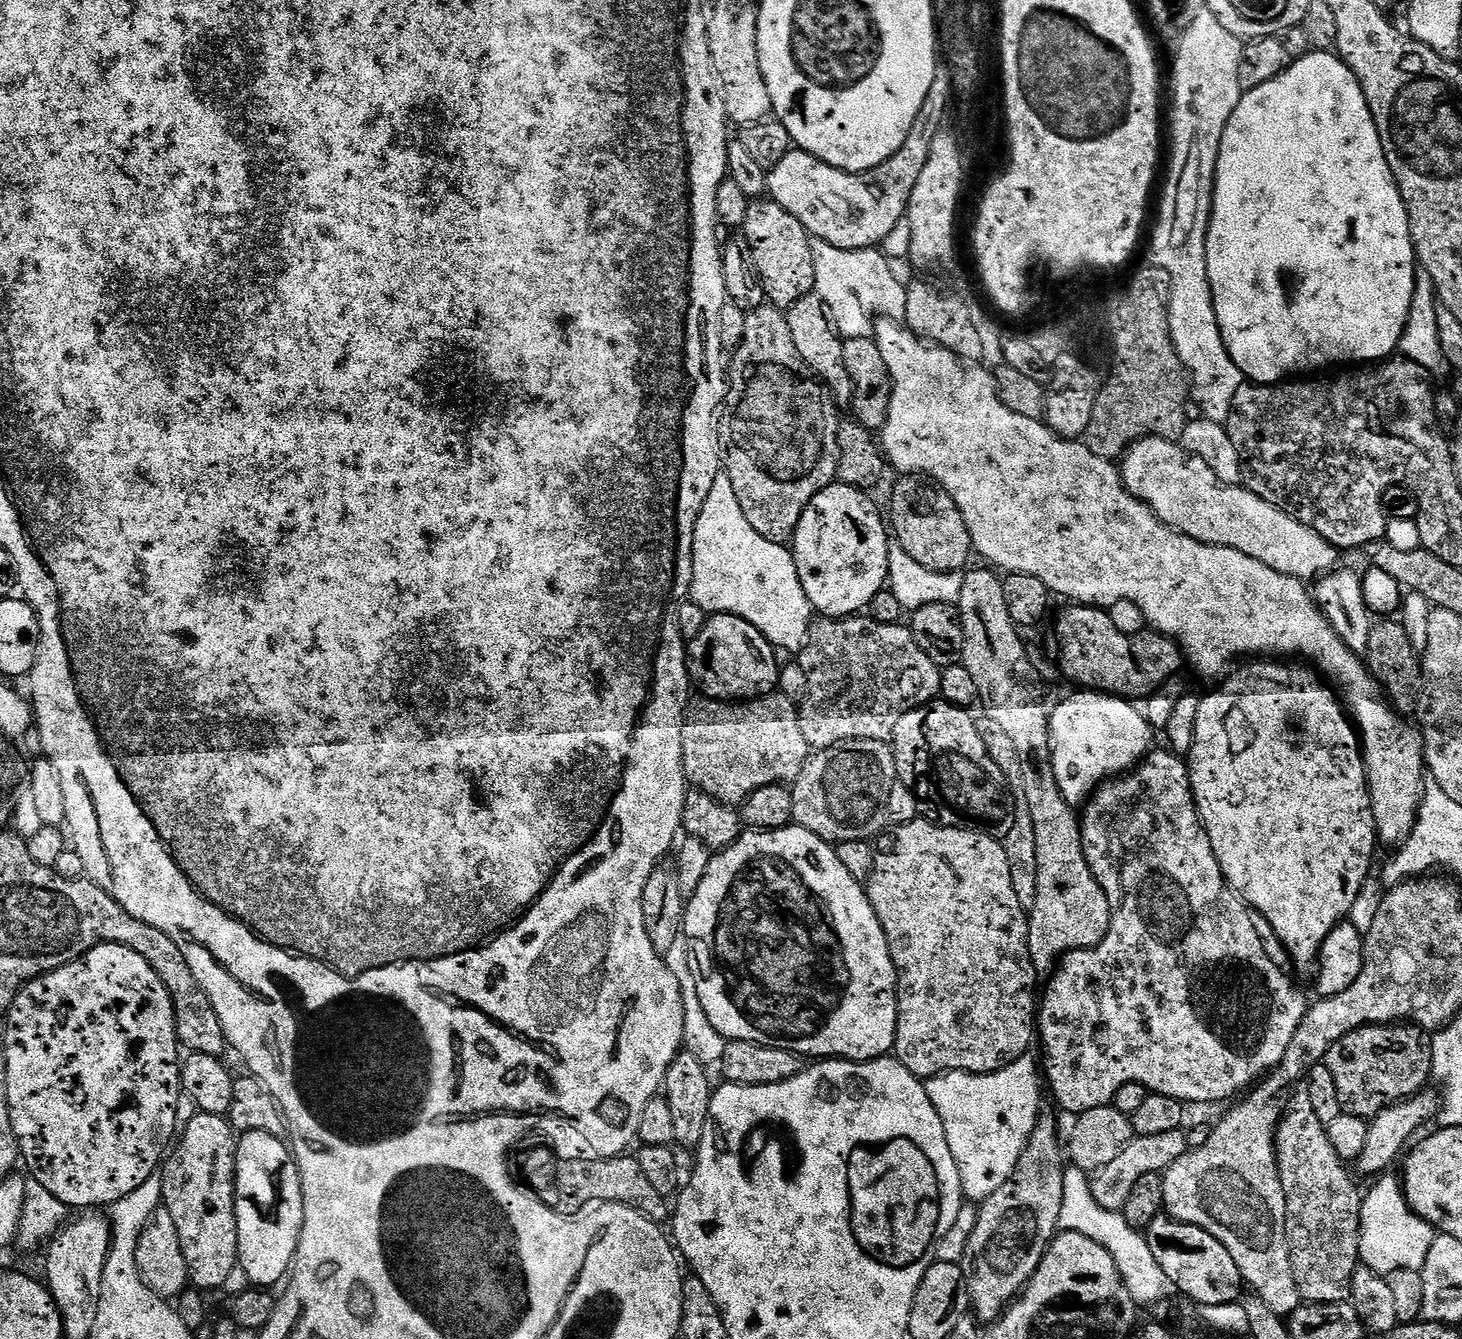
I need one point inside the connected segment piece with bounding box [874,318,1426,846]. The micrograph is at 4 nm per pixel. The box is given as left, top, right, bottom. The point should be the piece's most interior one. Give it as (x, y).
(1034, 503)

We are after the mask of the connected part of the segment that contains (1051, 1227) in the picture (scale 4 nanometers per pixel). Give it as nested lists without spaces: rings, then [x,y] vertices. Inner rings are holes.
[[[1041,1111],[1036,1118],[1036,1129],[1030,1134],[1014,1174],[990,1198],[979,1205],[976,1225],[970,1238],[964,1244],[964,1257],[960,1259],[960,1269],[964,1271],[966,1296],[970,1301],[971,1311],[977,1321],[995,1322],[1004,1314],[1008,1305],[1023,1292],[1028,1279],[1036,1273],[1044,1252],[1057,1235],[1059,1214],[1062,1212],[1063,1174],[1066,1167],[1062,1155],[1062,1142],[1056,1133],[1056,1116]]]

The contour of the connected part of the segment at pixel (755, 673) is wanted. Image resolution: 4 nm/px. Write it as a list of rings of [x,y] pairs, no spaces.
[[[712,614],[687,645],[688,678],[695,691],[697,688],[712,700],[756,702],[771,697],[768,695],[779,689],[781,665],[776,664],[775,654],[772,643],[754,626],[750,626],[750,622],[737,616]]]

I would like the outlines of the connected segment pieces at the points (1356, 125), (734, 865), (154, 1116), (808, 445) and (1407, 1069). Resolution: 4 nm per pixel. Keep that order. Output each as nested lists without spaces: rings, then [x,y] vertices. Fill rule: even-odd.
[[[1312,50],[1300,59],[1293,59],[1280,76],[1241,95],[1230,122],[1224,127],[1220,153],[1216,159],[1212,214],[1205,246],[1214,314],[1218,318],[1226,350],[1230,358],[1234,358],[1234,366],[1238,366],[1245,381],[1253,384],[1279,384],[1301,374],[1315,373],[1312,372],[1315,368],[1331,369],[1328,368],[1331,364],[1368,366],[1389,359],[1399,349],[1418,267],[1410,234],[1410,218],[1394,174],[1386,162],[1382,138],[1378,138],[1378,126],[1374,126],[1374,118],[1370,114],[1362,86],[1339,55],[1328,50]]]
[[[799,826],[776,828],[772,832],[748,830],[739,840],[727,848],[717,851],[709,859],[708,869],[698,890],[687,901],[684,909],[683,934],[688,937],[688,948],[697,982],[700,1007],[706,1014],[710,1026],[725,1041],[741,1040],[762,1046],[774,1046],[782,1050],[797,1052],[805,1058],[835,1058],[854,1060],[865,1064],[868,1060],[887,1057],[896,1047],[896,967],[888,949],[888,939],[878,914],[870,902],[865,885],[842,866],[835,847],[827,840],[818,838],[810,830]]]
[[[97,944],[85,956],[66,964],[54,972],[47,972],[39,980],[31,981],[20,989],[6,1013],[8,1025],[4,1028],[4,1048],[8,1071],[8,1105],[10,1118],[14,1122],[14,1134],[20,1139],[20,1154],[23,1163],[28,1163],[32,1171],[31,1179],[46,1186],[46,1190],[61,1205],[80,1210],[100,1210],[98,1208],[117,1204],[126,1198],[142,1182],[146,1182],[161,1167],[166,1156],[166,1149],[173,1143],[178,1132],[176,1107],[182,1099],[180,1070],[182,1067],[181,1045],[176,1038],[176,1015],[172,1010],[172,996],[160,981],[160,976],[133,948],[125,944]]]
[[[764,306],[746,322],[746,330],[730,356],[730,379],[726,384],[726,399],[718,432],[726,449],[726,475],[738,494],[738,506],[746,514],[746,522],[775,544],[791,541],[806,506],[828,484],[836,480],[835,451],[828,452],[837,423],[836,408],[829,389],[798,354],[785,313]]]
[[[1411,1022],[1369,1024],[1334,1042],[1326,1063],[1338,1085],[1341,1113],[1371,1118],[1391,1104],[1398,1104],[1421,1091],[1432,1075],[1430,1044],[1423,1035],[1425,1033]]]

